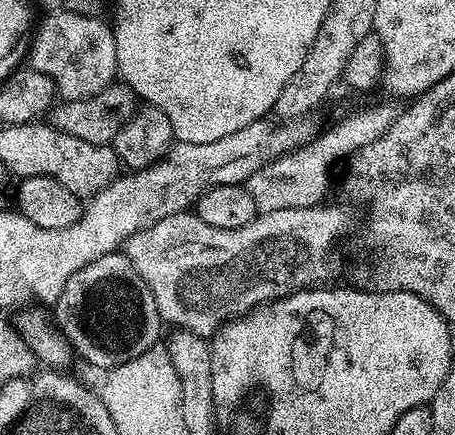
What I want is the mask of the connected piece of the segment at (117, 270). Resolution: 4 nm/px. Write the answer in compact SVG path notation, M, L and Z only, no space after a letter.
M122 252L105 254L100 256L100 260L92 260L92 264L80 268L80 272L76 272L76 276L72 276L68 284L64 284L64 292L60 292L57 302L53 303L52 317L69 342L71 351L77 357L79 354L88 365L102 366L101 368L119 366L140 356L140 352L148 352L148 348L159 341L158 333L164 329L152 292L148 292L144 280L140 280L136 268L132 268Z

